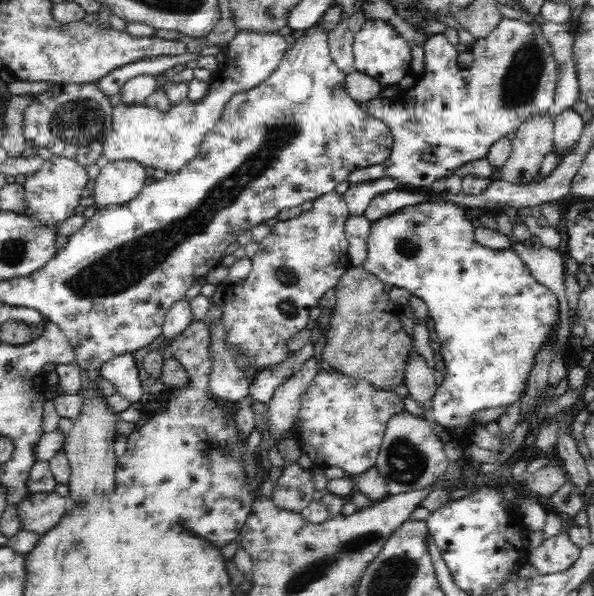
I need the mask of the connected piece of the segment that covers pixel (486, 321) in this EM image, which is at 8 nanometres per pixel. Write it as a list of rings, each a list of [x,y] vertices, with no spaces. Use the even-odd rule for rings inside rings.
[[[431,191],[424,196],[422,202],[406,206],[406,208],[390,214],[390,216],[382,216],[382,218],[374,220],[374,222],[371,222],[370,234],[367,235],[367,259],[363,263],[363,268],[368,273],[375,274],[384,284],[406,288],[411,295],[418,296],[418,298],[426,302],[428,318],[434,320],[435,330],[438,339],[440,339],[439,354],[442,355],[442,360],[444,361],[445,374],[443,379],[438,380],[438,386],[434,391],[433,401],[430,402],[429,408],[424,410],[426,413],[425,417],[428,422],[439,424],[444,430],[450,432],[451,441],[463,448],[472,442],[471,438],[478,427],[478,423],[476,423],[476,414],[478,412],[489,408],[500,408],[500,406],[508,407],[522,396],[522,391],[527,386],[529,375],[533,370],[534,361],[540,352],[542,342],[550,338],[548,334],[552,330],[552,324],[558,320],[559,316],[559,302],[556,300],[554,293],[536,282],[524,261],[520,260],[520,257],[513,249],[492,250],[476,243],[474,240],[475,226],[466,217],[467,210],[468,208],[465,206],[458,206],[447,200],[447,198],[443,198],[443,195],[438,195],[438,193]]]

